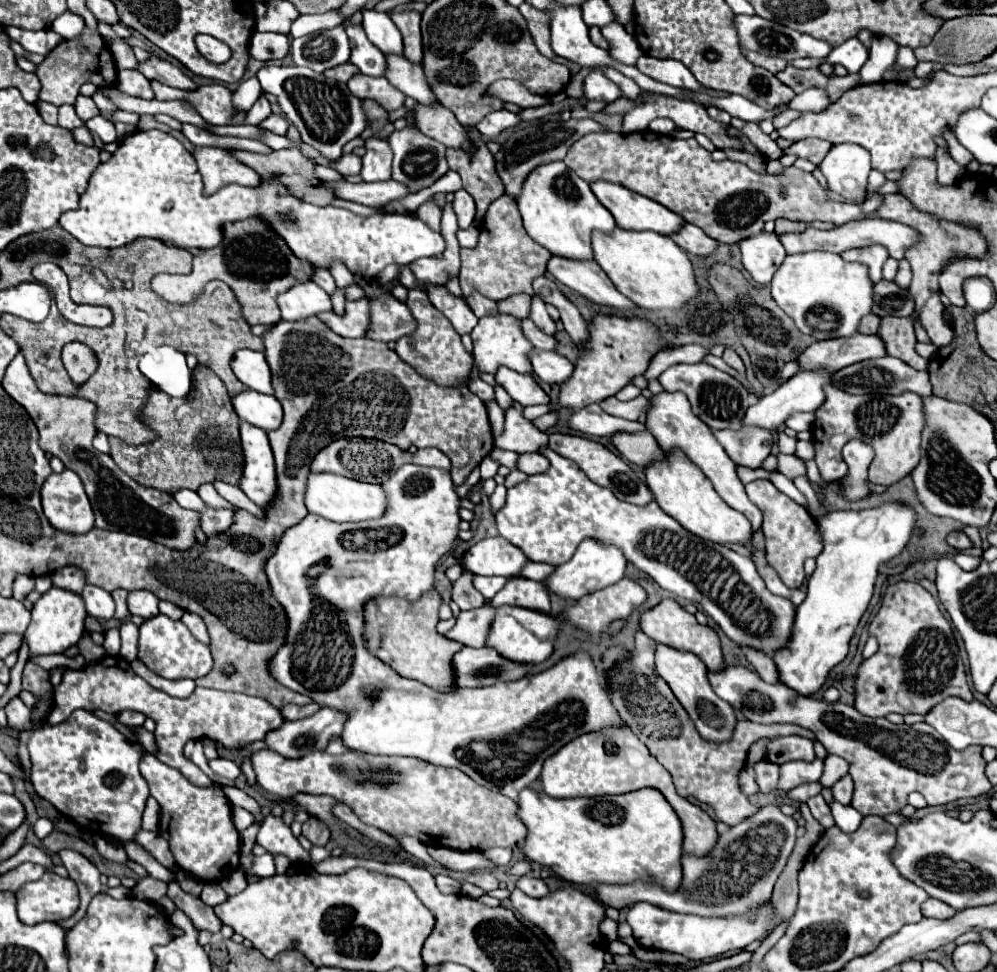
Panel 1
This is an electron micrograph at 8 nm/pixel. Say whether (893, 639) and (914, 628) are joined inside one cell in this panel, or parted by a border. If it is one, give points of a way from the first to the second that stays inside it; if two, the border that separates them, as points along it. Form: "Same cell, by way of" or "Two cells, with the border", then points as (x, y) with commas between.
Same cell, by way of (904, 633)

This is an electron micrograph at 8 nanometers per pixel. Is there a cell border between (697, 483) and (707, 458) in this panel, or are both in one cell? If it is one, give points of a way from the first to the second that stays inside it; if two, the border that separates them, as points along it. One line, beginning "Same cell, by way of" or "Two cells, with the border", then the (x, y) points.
Two cells, with the border (665, 452), (673, 450), (682, 451), (712, 482), (718, 495), (730, 507), (743, 513), (749, 519), (749, 522), (753, 525), (754, 533)

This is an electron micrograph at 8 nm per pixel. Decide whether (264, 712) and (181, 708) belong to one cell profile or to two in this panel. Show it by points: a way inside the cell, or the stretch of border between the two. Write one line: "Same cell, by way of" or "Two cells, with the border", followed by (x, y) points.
Same cell, by way of (201, 695)

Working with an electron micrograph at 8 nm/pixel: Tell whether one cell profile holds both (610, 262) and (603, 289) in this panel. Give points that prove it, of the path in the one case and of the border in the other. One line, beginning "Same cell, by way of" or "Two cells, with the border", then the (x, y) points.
Two cells, with the border (594, 260), (606, 272), (611, 282), (616, 286), (616, 289), (622, 295), (631, 299), (631, 302), (634, 302), (637, 306)

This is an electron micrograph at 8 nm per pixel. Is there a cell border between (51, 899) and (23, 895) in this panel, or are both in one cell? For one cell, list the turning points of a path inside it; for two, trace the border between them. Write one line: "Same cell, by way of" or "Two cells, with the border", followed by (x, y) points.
Same cell, by way of (37, 899)

